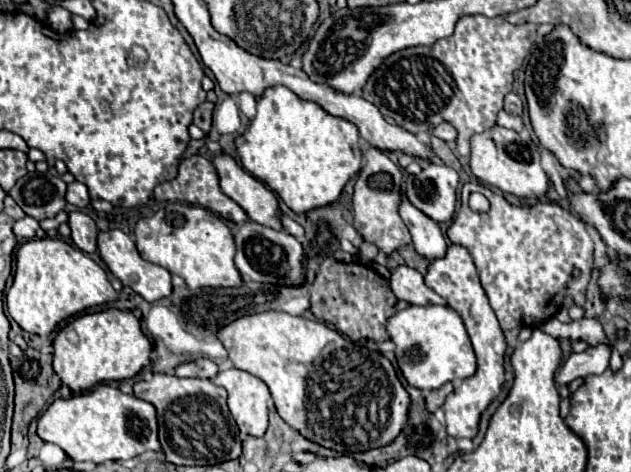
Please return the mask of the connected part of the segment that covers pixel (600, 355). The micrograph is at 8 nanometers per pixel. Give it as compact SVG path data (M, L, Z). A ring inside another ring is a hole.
M596 344L580 354L570 354L568 368L566 362L562 364L556 382L570 384L574 378L586 378L590 374L602 374L609 367L610 344Z

